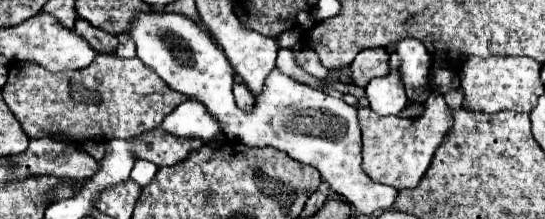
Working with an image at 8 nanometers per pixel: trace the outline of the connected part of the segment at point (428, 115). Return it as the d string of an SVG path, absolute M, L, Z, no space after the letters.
M432 93L426 101L426 113L422 113L422 117L414 117L414 119L402 119L392 115L382 117L374 113L370 107L360 107L358 121L362 127L362 141L364 141L362 147L364 173L376 183L384 183L396 189L412 189L426 173L436 149L444 141L446 133L452 129L454 111L442 99L440 93L438 95Z

